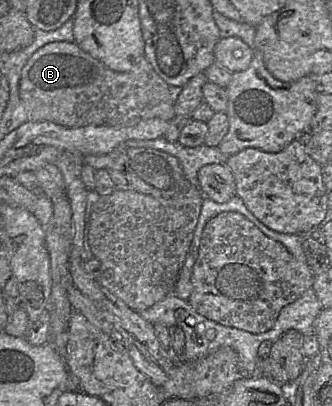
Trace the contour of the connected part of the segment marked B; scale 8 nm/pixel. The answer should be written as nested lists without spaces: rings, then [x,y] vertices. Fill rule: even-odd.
[[[57,41],[42,46],[30,57],[21,72],[19,97],[31,122],[48,121],[67,128],[89,125],[121,128],[151,118],[167,122],[173,119],[176,114],[169,88],[144,56],[129,71],[117,72],[83,51],[75,42]]]

